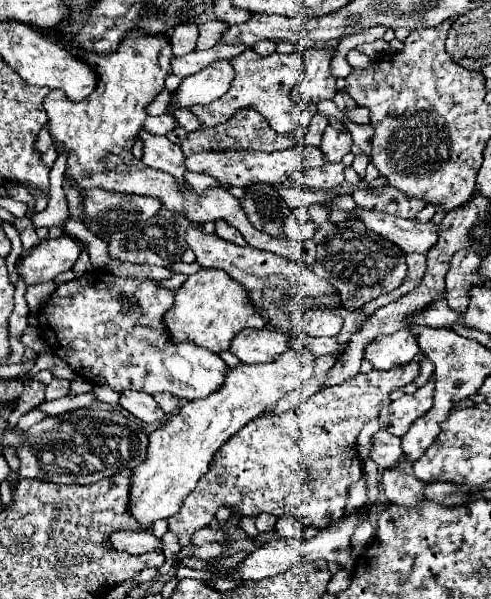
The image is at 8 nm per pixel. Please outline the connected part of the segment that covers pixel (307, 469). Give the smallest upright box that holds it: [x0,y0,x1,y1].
[167,352,421,546]

